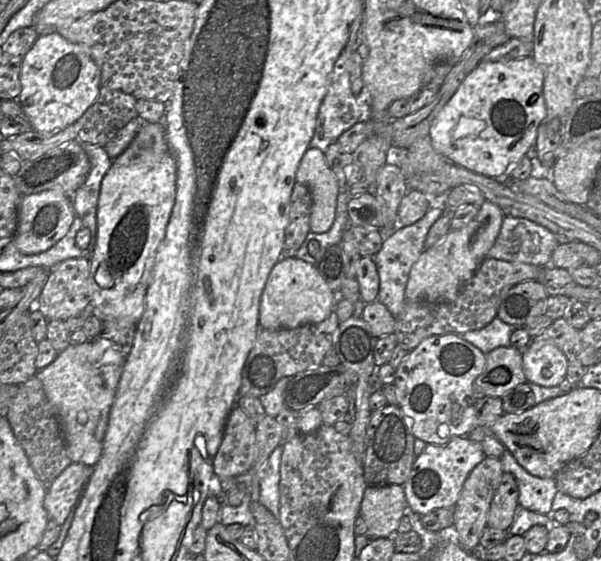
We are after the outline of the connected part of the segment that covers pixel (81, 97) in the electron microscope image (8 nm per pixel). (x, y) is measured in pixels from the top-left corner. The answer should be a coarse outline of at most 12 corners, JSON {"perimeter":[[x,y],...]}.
{"perimeter":[[38,35],[17,100],[34,131],[74,124],[100,92],[82,45]]}

